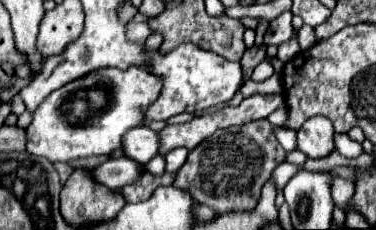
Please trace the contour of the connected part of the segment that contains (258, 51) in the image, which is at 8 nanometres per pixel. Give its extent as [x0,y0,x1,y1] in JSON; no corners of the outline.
[241,44,267,78]

